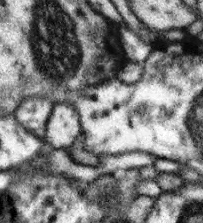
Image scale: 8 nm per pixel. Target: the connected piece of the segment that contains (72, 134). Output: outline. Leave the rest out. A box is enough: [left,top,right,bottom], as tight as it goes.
[44,103,83,150]

